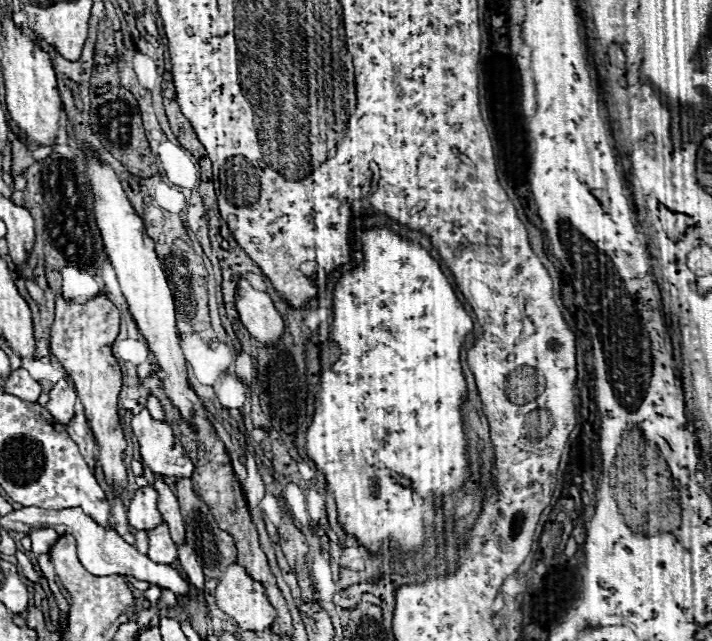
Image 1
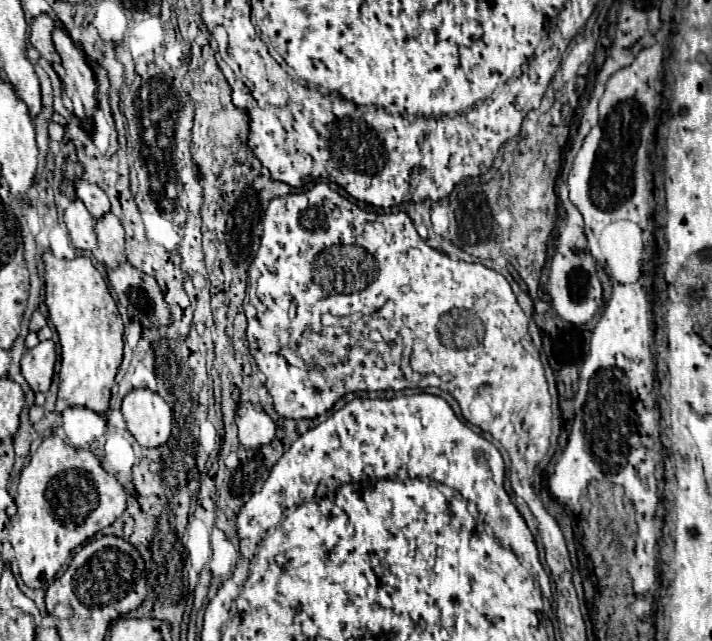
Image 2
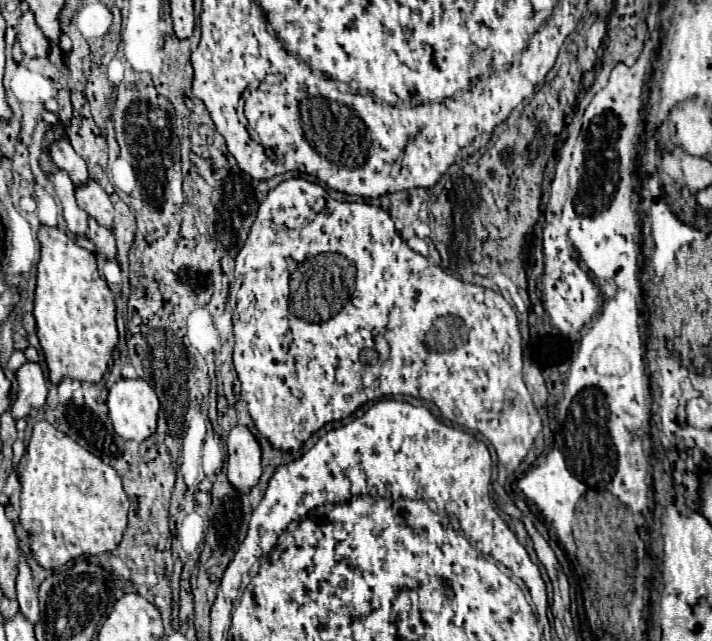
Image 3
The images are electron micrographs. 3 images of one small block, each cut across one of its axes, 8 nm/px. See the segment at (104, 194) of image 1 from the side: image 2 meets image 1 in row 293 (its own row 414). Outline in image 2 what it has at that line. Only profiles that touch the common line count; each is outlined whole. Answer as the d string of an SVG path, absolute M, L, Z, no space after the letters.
M146 388L128 392L122 400L122 414L140 446L156 448L170 438L172 410L156 392Z

